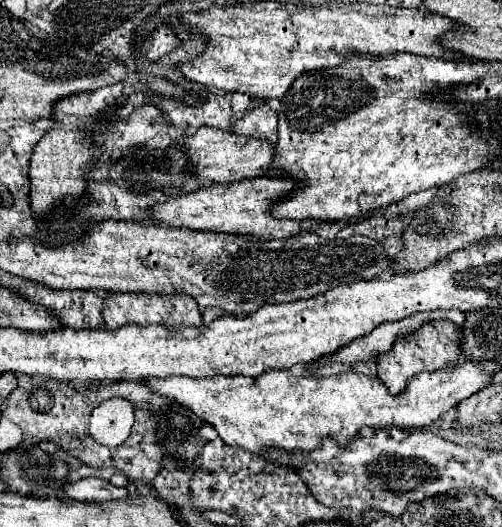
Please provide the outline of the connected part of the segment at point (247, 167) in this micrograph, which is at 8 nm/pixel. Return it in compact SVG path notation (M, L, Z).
M200 127L182 145L188 149L190 159L194 159L196 163L194 177L198 183L204 183L206 179L214 183L234 183L242 179L260 177L272 169L270 163L274 161L274 145L270 141L242 137L230 131L220 131L216 127Z

